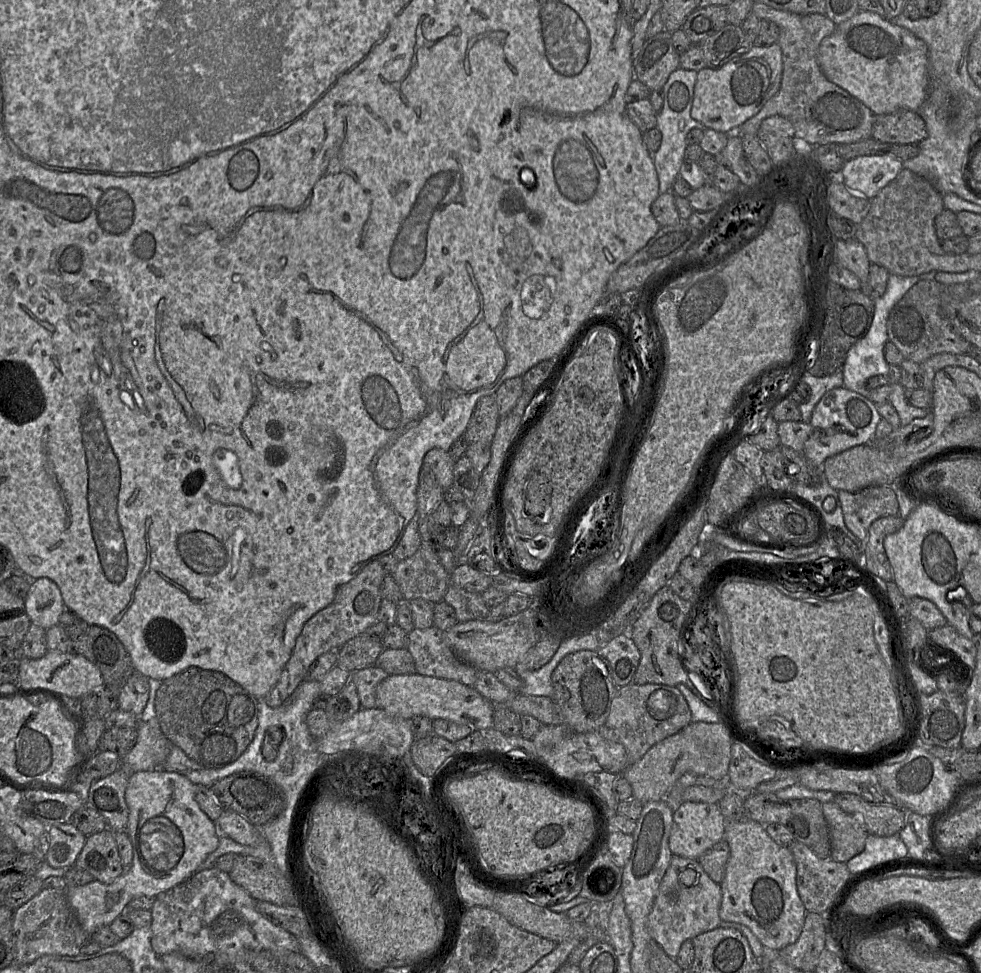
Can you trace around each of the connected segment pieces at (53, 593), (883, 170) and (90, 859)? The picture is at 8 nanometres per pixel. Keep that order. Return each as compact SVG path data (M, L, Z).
M46 577L31 580L25 612L33 624L45 630L58 625L63 606L63 598L55 582Z
M866 155L845 161L838 177L852 192L872 199L902 169L903 161L894 155Z
M107 828L86 837L74 866L91 874L96 881L112 883L125 871L118 852L115 832Z

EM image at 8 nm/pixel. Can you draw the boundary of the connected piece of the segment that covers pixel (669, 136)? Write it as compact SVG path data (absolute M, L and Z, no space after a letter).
M679 67L669 75L661 90L663 106L656 114L656 128L661 132L662 139L658 150L653 155L660 194L671 191L675 179L679 176L679 170L684 162L684 152L687 147L687 133L693 128L699 128L703 131L707 128L702 123L694 120L690 115L696 77L696 71L685 70Z

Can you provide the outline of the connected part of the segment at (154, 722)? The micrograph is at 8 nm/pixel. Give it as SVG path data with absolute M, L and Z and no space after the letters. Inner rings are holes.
M157 718L139 721L137 733L135 745L121 757L120 769L128 775L161 769L173 744L161 731Z

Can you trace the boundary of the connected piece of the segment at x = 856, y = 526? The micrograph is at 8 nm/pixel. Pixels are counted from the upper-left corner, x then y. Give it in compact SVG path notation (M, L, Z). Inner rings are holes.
M892 485L869 486L857 492L838 491L844 523L861 542L868 537L870 525L878 518L898 515L898 501Z

